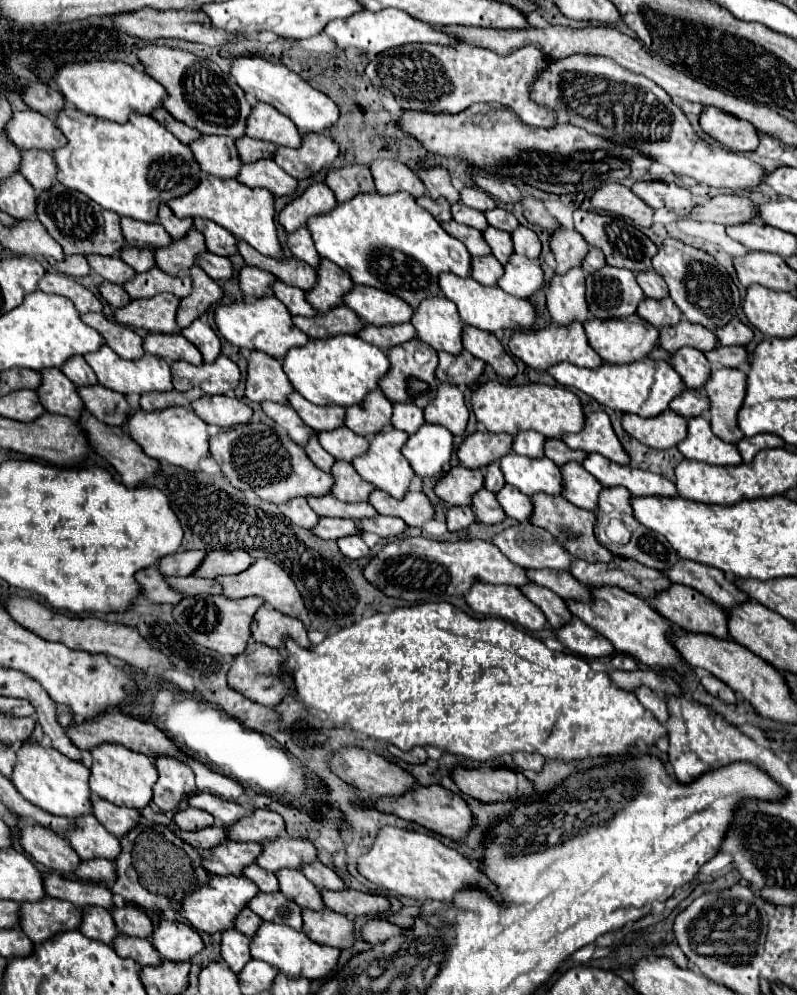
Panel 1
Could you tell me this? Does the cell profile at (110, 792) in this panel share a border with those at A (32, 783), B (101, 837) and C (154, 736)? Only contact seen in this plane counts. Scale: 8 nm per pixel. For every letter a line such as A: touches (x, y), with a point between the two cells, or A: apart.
A: touches (88, 783)
B: apart
C: touches (123, 746)

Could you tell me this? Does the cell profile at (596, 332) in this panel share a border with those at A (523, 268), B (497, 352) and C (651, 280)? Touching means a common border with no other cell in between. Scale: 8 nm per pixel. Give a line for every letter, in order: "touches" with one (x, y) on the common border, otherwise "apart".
A: apart
B: apart
C: apart

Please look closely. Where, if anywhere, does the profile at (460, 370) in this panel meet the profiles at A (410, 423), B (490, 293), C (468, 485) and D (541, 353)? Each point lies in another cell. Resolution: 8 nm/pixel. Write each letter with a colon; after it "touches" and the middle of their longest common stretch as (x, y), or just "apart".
A: apart
B: apart
C: apart
D: apart

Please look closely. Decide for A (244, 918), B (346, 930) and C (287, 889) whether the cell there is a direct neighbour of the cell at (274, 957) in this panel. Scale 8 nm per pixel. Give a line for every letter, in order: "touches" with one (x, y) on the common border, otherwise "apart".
A: touches (257, 929)
B: touches (318, 942)
C: apart

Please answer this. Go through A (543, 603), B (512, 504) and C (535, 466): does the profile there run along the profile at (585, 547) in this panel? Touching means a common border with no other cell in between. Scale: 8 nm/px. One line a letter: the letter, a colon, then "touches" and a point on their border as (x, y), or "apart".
A: apart
B: touches (532, 509)
C: touches (547, 494)

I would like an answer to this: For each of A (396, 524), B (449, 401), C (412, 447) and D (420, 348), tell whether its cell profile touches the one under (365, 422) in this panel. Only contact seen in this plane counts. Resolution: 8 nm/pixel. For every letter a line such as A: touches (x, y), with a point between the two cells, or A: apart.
A: apart
B: apart
C: apart
D: touches (385, 396)

